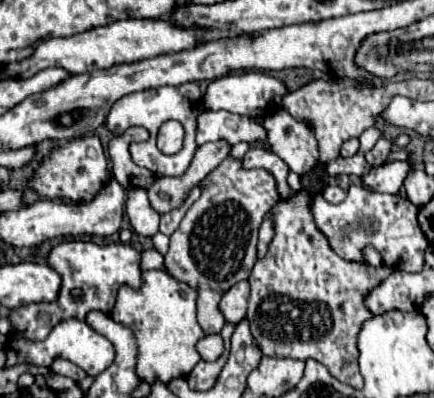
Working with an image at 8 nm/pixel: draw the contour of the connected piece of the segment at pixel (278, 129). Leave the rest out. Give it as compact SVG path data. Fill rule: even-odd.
M279 109L265 117L263 121L267 129L267 141L281 159L289 165L289 169L297 175L307 175L319 161L317 139L305 123L299 123L287 111Z

